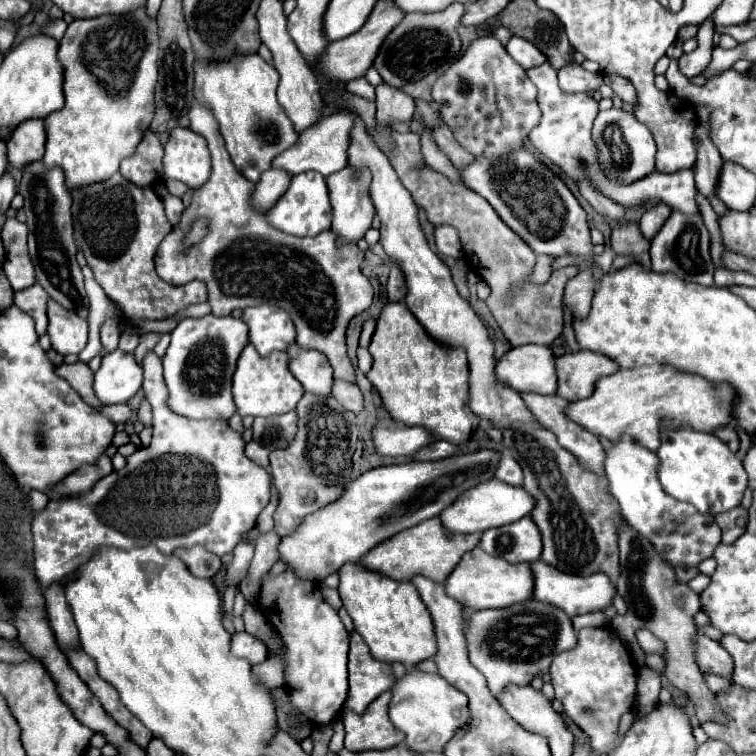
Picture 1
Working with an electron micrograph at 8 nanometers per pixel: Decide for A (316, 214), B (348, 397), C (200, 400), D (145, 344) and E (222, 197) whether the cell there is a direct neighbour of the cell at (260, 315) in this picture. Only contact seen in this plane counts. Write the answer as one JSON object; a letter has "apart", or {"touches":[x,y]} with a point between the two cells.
{"A":"apart","B":"apart","C":{"touches":[247,328]},"D":"apart","E":{"touches":[278,309]}}

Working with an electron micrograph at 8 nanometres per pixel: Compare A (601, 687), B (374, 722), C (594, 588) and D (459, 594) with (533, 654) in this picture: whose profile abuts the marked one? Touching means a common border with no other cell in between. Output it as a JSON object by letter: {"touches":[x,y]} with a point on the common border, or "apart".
{"A":{"touches":[563,651]},"B":"apart","C":{"touches":[553,605]},"D":{"touches":[501,607]}}

